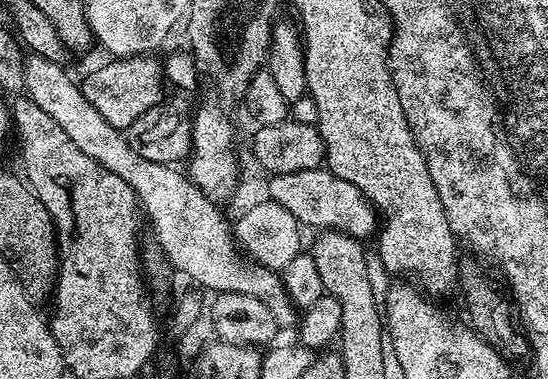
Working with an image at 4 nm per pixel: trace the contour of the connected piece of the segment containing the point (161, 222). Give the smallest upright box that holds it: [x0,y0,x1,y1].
[23,54,298,330]

